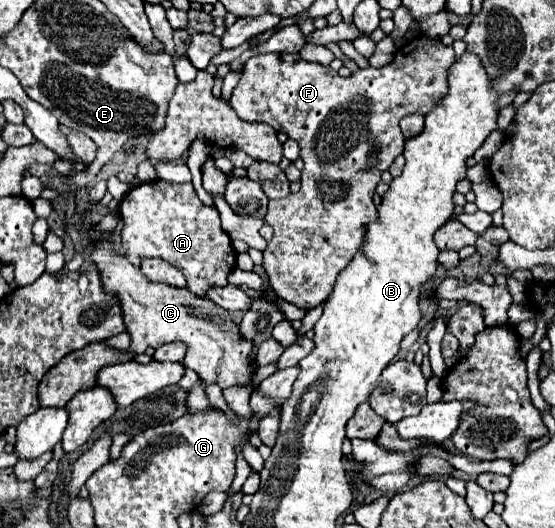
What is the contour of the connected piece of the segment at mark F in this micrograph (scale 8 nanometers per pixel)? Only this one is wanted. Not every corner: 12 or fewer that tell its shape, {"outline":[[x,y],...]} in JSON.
{"outline":[[424,34],[342,78],[246,62],[230,106],[300,146],[262,266],[312,310],[376,220],[400,118],[448,92]]}

